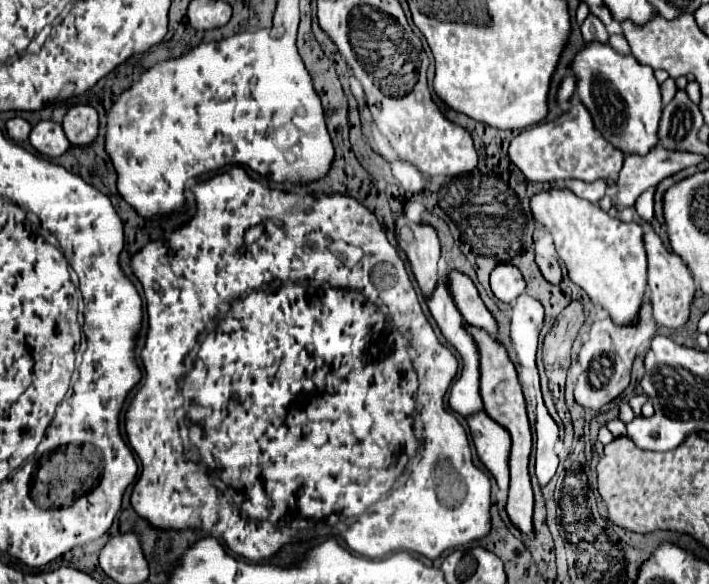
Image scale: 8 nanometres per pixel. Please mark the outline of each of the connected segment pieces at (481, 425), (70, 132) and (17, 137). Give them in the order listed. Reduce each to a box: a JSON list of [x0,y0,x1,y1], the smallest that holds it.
[[466,411,510,491],[62,105,98,145],[6,117,32,141]]

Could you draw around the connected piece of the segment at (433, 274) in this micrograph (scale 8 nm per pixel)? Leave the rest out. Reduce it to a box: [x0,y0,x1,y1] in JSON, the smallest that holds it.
[396,213,440,295]

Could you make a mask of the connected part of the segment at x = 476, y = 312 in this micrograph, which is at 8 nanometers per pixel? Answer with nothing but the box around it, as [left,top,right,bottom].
[448,271,498,339]

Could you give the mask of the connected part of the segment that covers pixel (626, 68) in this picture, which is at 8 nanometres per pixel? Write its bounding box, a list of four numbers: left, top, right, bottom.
[572,43,664,155]

